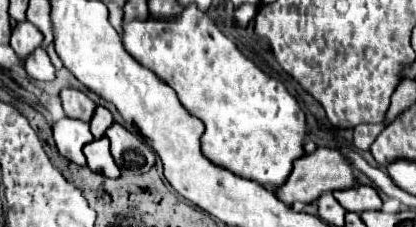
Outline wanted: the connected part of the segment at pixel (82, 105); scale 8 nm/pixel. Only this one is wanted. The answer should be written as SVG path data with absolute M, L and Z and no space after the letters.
M65 88L61 92L61 102L63 102L65 116L69 118L79 118L83 122L89 122L95 112L95 102L75 88Z

